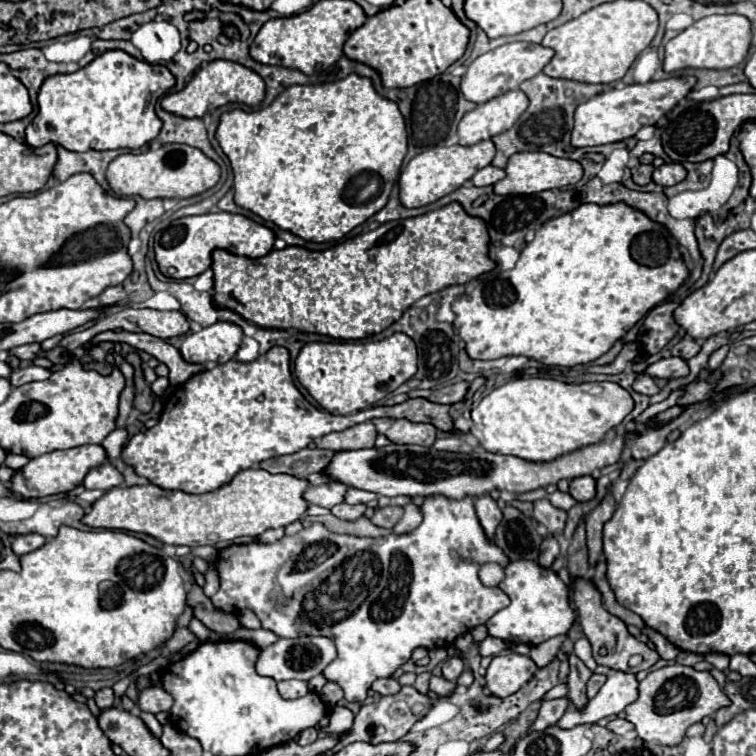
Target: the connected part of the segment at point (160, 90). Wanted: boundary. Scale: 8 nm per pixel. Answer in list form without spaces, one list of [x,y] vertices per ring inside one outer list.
[[[107,50],[101,56],[95,56],[87,66],[79,68],[77,72],[55,74],[43,82],[39,96],[37,96],[39,112],[27,126],[25,140],[33,148],[53,142],[73,152],[115,150],[115,148],[137,150],[159,134],[161,120],[155,114],[155,104],[173,86],[175,86],[175,78],[163,64],[149,64],[145,60],[137,60],[123,50]]]

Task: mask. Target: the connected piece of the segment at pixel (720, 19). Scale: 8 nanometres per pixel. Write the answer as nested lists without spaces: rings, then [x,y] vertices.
[[[739,14],[705,16],[665,44],[663,70],[675,72],[683,68],[715,68],[715,70],[733,68],[745,60],[749,44],[751,44],[751,22],[745,16]]]

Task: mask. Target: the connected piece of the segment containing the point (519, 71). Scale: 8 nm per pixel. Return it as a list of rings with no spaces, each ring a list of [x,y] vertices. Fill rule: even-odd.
[[[531,42],[503,44],[491,52],[481,54],[479,58],[475,58],[469,64],[469,68],[461,80],[461,92],[467,100],[471,100],[475,104],[483,104],[483,102],[487,102],[503,92],[517,90],[521,82],[537,76],[551,58],[553,58],[553,50],[545,48],[541,44],[531,44]]]

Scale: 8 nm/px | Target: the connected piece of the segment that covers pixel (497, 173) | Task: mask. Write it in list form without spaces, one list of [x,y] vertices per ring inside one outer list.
[[[485,166],[485,168],[481,168],[481,170],[471,178],[471,182],[473,182],[475,186],[493,186],[493,184],[499,182],[503,176],[505,176],[505,170],[495,168],[495,166]]]

